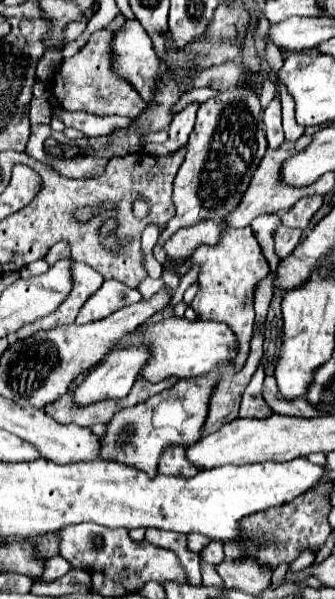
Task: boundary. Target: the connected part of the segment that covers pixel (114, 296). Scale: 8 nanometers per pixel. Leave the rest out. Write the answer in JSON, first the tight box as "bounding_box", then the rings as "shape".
{"bounding_box":[77,280,143,324],"shape":[[[105,280],[101,284],[101,288],[85,302],[85,306],[81,308],[79,316],[77,316],[77,324],[87,324],[87,322],[95,322],[95,320],[101,320],[109,314],[113,314],[115,310],[123,308],[123,306],[129,306],[129,304],[135,304],[139,302],[143,296],[121,284],[121,282],[113,282],[113,280]]]}

